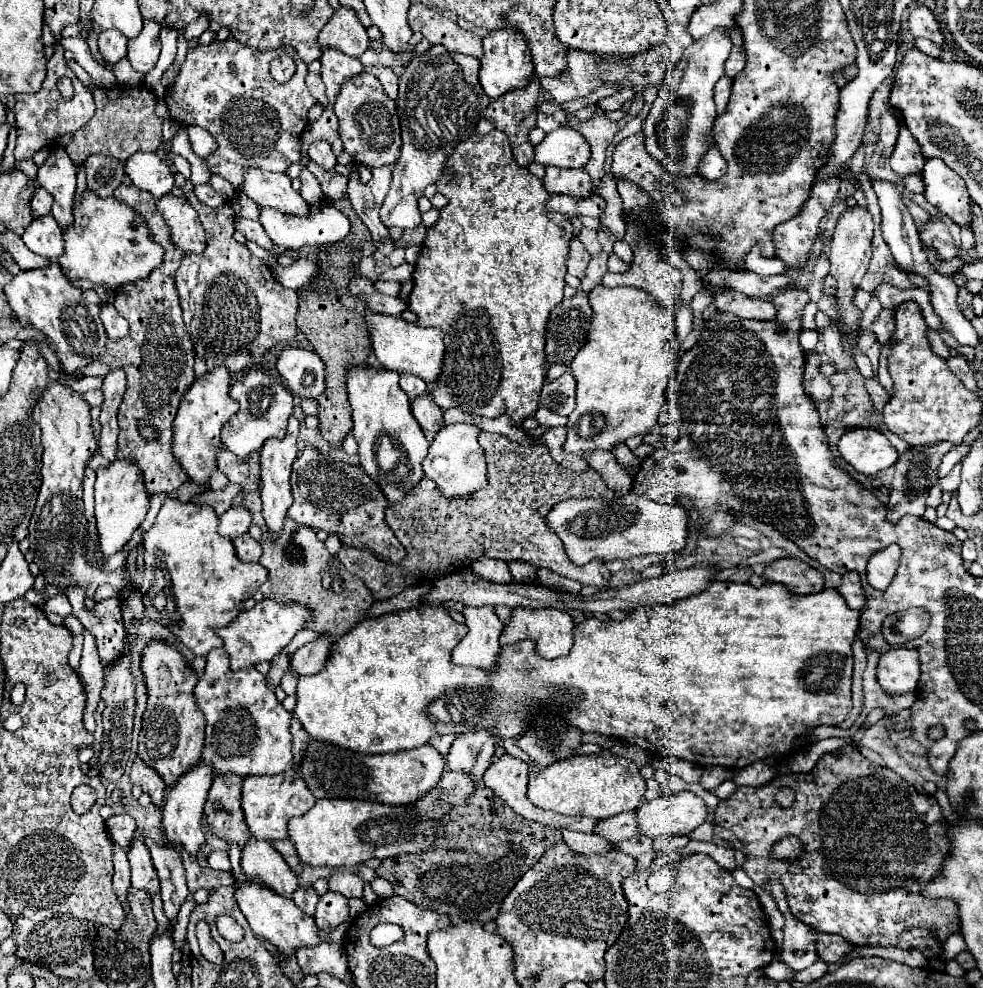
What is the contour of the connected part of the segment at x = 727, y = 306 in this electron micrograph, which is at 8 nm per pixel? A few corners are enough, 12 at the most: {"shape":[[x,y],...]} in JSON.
{"shape":[[718,293],[714,307],[740,319],[776,319],[770,301]]}

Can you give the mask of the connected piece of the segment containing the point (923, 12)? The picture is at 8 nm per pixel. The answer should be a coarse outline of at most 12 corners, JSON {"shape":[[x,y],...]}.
{"shape":[[926,5],[910,13],[908,25],[914,37],[926,37],[944,45],[938,21]]}

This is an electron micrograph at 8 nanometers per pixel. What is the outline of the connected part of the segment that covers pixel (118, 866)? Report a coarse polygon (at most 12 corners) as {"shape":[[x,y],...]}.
{"shape":[[114,843],[114,891],[130,913],[126,891],[130,865],[126,851]]}

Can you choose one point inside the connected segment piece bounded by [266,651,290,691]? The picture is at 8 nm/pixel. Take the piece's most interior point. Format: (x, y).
(278, 667)

